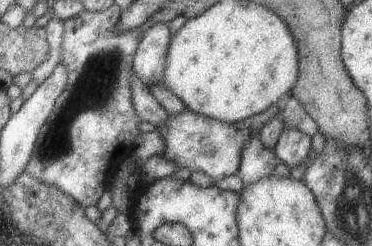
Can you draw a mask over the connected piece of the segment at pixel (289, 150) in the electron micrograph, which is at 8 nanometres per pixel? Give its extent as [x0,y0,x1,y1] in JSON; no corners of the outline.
[273,126,310,168]

